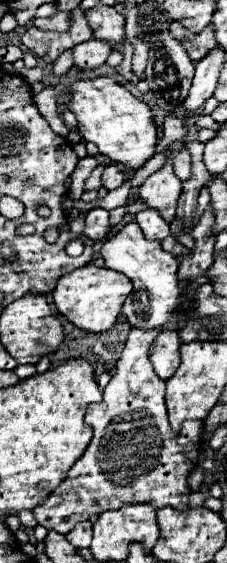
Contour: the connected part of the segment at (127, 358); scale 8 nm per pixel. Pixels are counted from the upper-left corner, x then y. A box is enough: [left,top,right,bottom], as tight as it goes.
[33,327,201,533]

